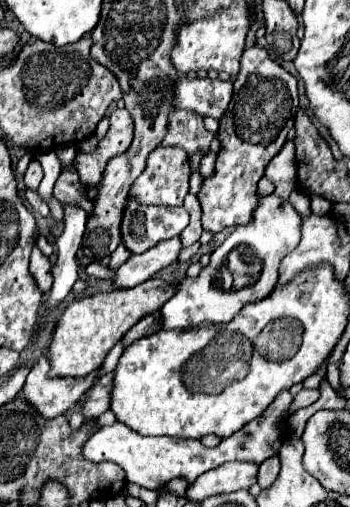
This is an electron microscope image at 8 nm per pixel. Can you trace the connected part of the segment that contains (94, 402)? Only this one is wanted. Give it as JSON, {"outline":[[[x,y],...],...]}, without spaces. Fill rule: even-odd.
{"outline":[[[107,373],[97,381],[97,387],[89,391],[89,397],[83,407],[85,419],[95,419],[109,409],[109,393],[113,391],[113,375]]]}

